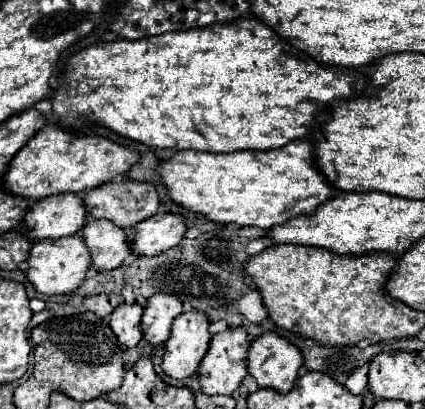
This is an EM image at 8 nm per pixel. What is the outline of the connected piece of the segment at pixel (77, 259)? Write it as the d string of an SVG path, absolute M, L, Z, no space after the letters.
M71 235L71 237L59 237L59 239L49 239L49 241L37 241L29 253L29 269L27 269L27 279L33 283L33 287L39 293L45 295L69 295L77 291L91 267L91 253L81 239L81 235Z

